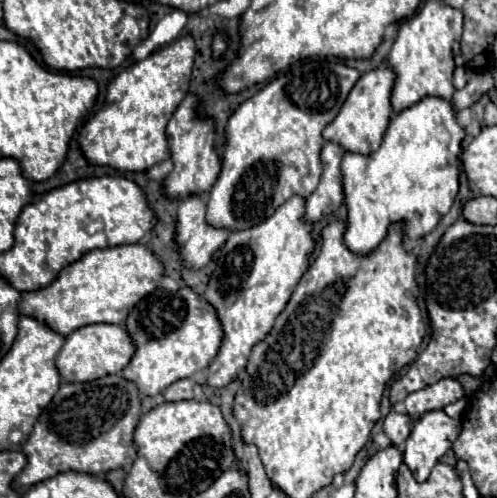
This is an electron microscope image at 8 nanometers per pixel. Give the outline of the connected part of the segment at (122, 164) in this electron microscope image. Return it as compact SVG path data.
M185 34L115 76L109 84L105 106L83 126L79 134L85 158L93 164L111 166L123 172L147 170L153 164L167 160L171 150L165 126L189 90L193 60L195 40Z

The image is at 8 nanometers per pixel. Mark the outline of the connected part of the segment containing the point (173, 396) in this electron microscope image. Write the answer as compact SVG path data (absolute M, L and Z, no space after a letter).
M183 378L173 382L165 392L165 400L167 402L177 402L177 400L189 400L193 398L193 388L195 388L195 380L193 378Z

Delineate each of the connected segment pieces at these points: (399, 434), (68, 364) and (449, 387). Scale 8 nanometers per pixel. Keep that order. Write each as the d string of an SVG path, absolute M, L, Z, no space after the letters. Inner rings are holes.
M391 410L385 418L385 424L383 424L383 430L385 434L391 438L391 442L395 446L403 446L405 440L409 438L411 430L413 430L413 418L409 414L399 414L395 410Z
M89 324L65 338L65 344L57 356L57 370L67 382L91 382L107 374L119 374L135 354L135 342L131 340L123 324Z
M441 378L435 384L429 384L417 392L411 392L405 398L405 408L411 416L423 416L429 410L441 410L443 406L457 402L465 396L465 390L455 378Z

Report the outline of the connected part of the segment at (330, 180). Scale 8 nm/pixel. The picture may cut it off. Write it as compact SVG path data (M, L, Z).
M325 142L321 150L321 162L323 162L323 174L321 182L315 188L315 192L307 198L307 212L305 218L309 222L317 222L323 216L331 214L343 204L343 178L341 178L341 158L343 148L335 142Z

